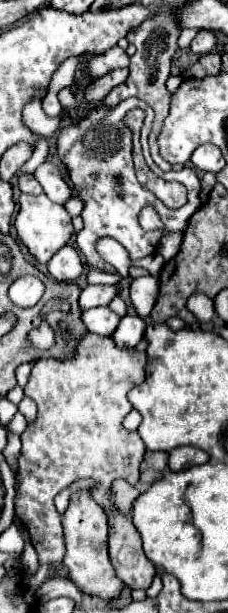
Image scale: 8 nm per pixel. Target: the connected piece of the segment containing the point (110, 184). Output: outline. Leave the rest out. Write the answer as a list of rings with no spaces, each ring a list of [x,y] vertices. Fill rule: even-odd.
[[[124,99],[116,107],[102,107],[100,111],[94,111],[94,115],[84,117],[80,121],[80,125],[84,123],[82,129],[76,129],[76,125],[74,125],[74,129],[68,127],[68,131],[60,129],[60,135],[56,141],[58,159],[64,163],[68,177],[74,183],[76,197],[84,203],[84,209],[82,209],[84,229],[78,233],[78,239],[76,239],[78,249],[86,257],[86,263],[90,267],[96,267],[96,269],[108,271],[108,273],[114,273],[114,267],[98,255],[98,251],[96,251],[98,239],[102,239],[102,237],[116,239],[128,251],[130,259],[136,261],[136,259],[152,255],[160,243],[160,237],[162,237],[160,229],[144,231],[140,227],[138,213],[146,205],[152,205],[156,209],[156,213],[160,215],[164,227],[168,231],[184,231],[190,215],[194,215],[194,211],[200,207],[200,203],[198,203],[200,179],[196,175],[196,169],[192,169],[192,167],[184,167],[182,171],[168,171],[168,173],[162,173],[158,169],[158,173],[166,179],[176,179],[180,183],[188,183],[188,201],[180,209],[166,209],[164,205],[160,205],[154,199],[154,195],[150,195],[150,191],[142,189],[142,185],[138,183],[136,173],[134,173],[134,165],[132,165],[132,131],[124,123],[126,113],[136,107],[146,111],[148,131],[150,131],[152,121],[154,121],[152,107],[140,99]],[[88,121],[92,121],[92,125],[88,125]]]

